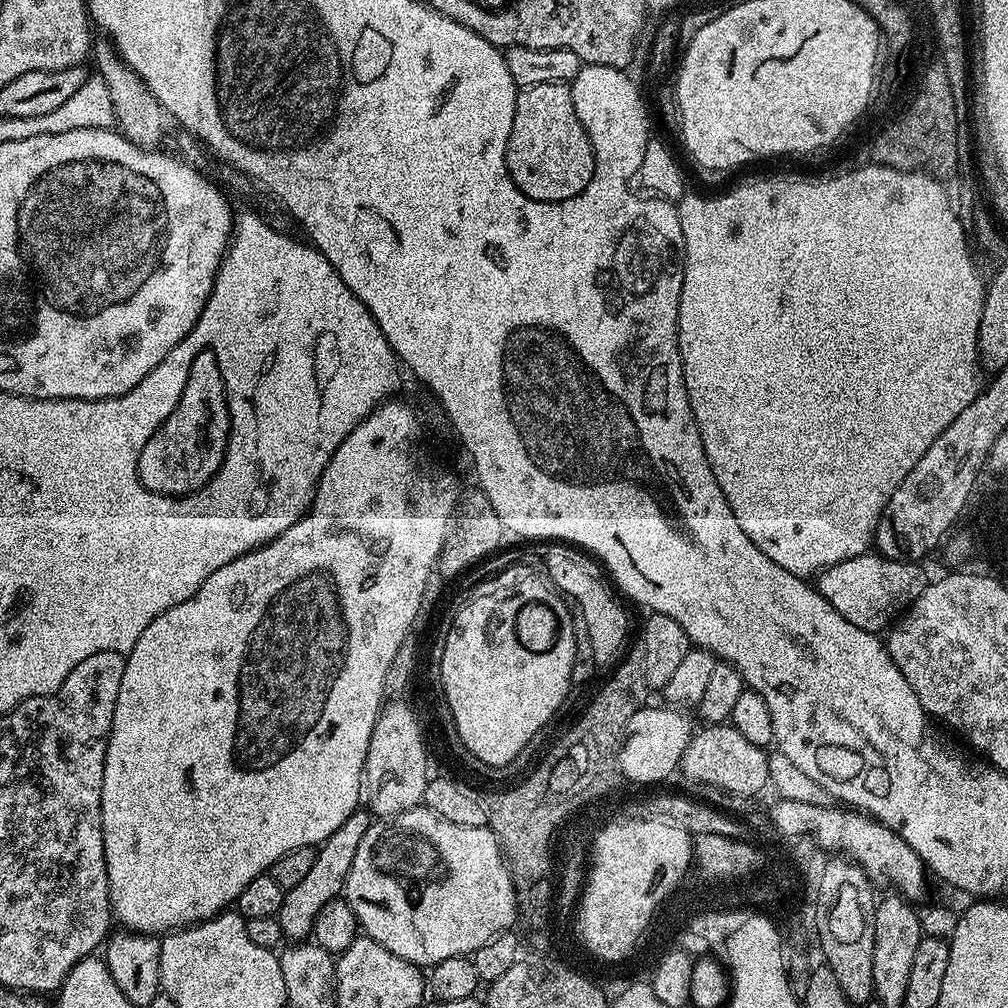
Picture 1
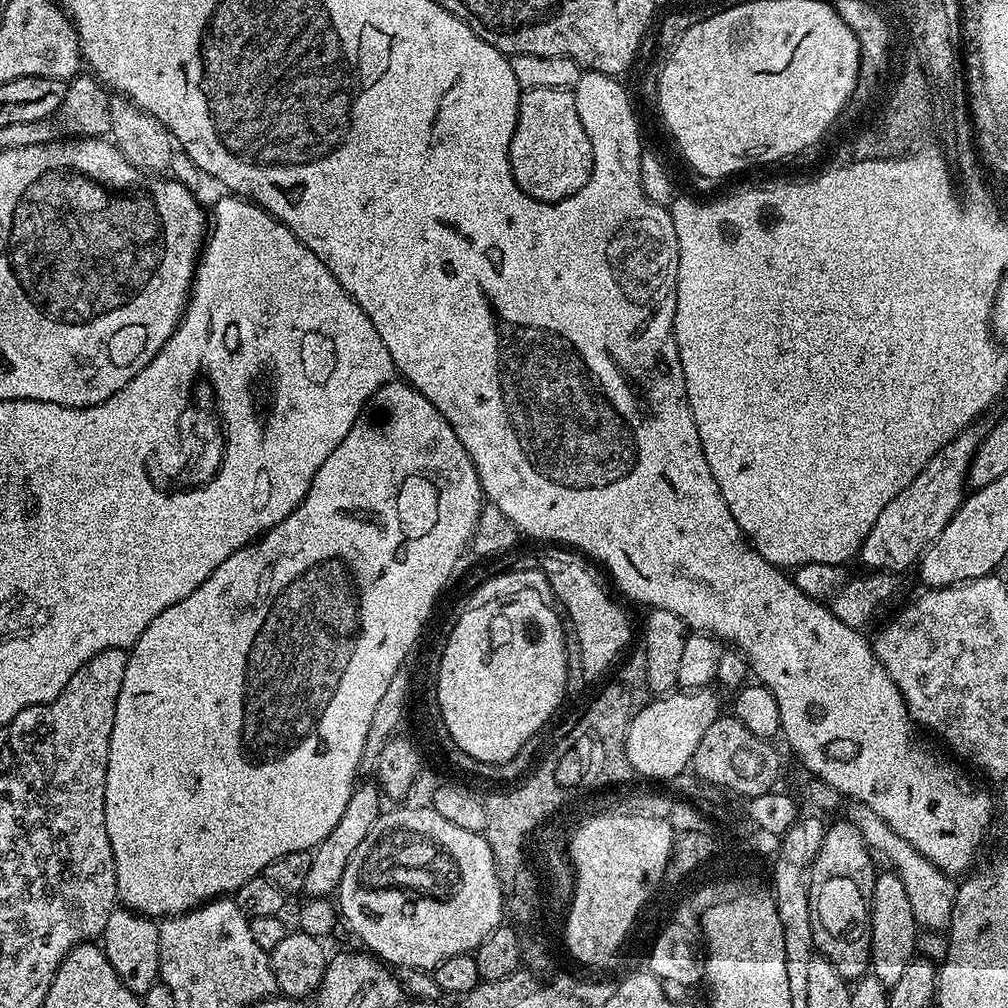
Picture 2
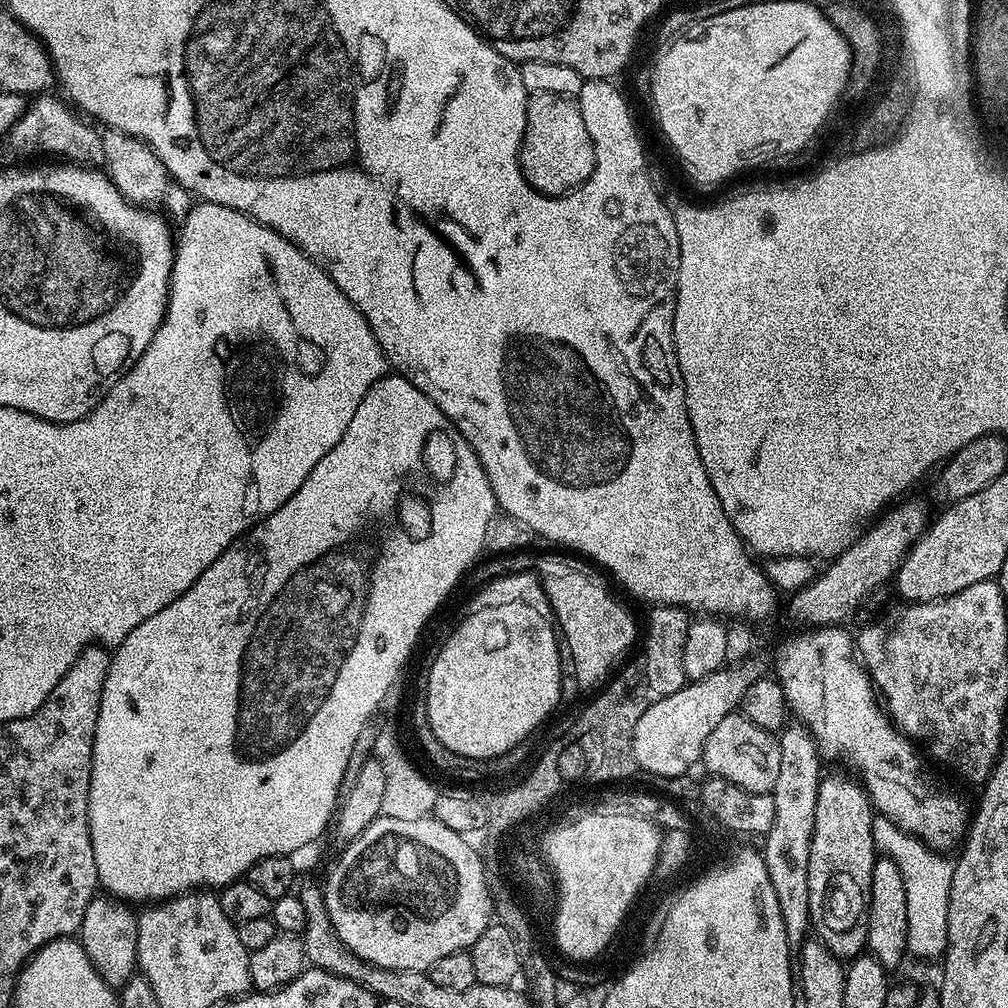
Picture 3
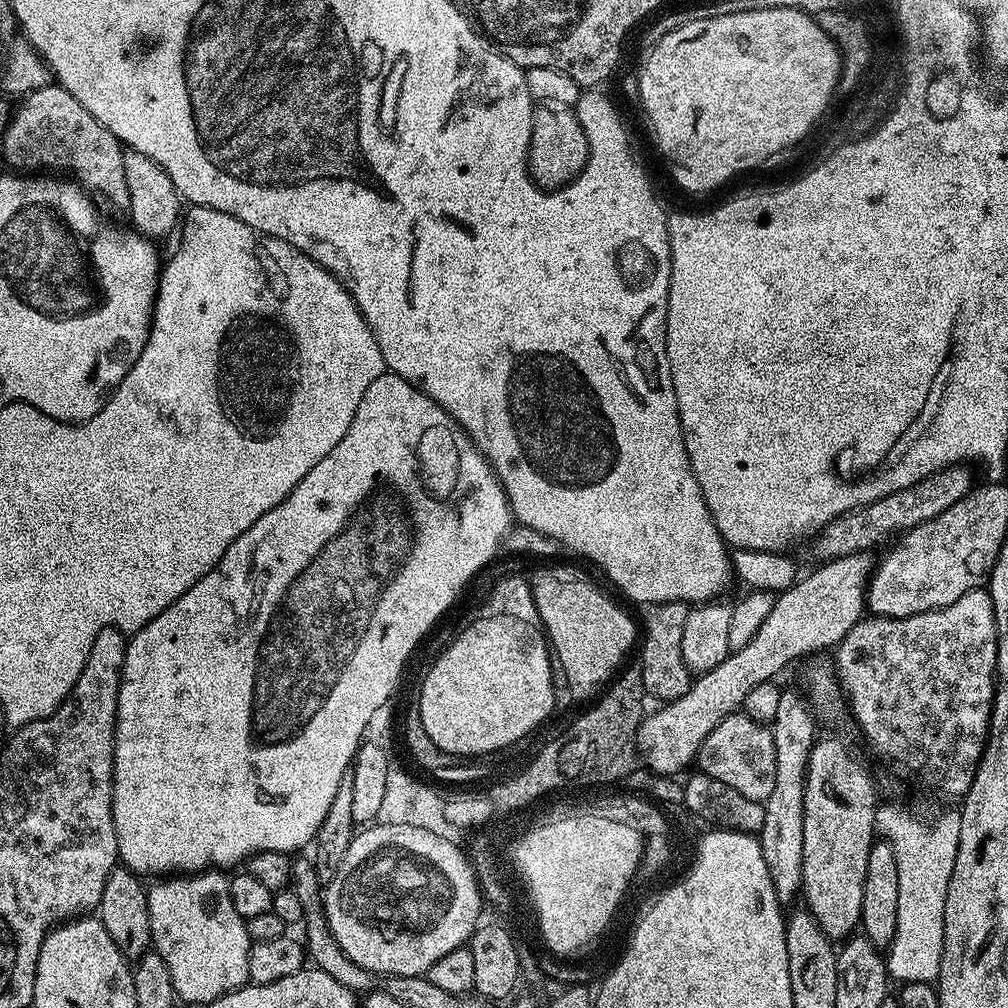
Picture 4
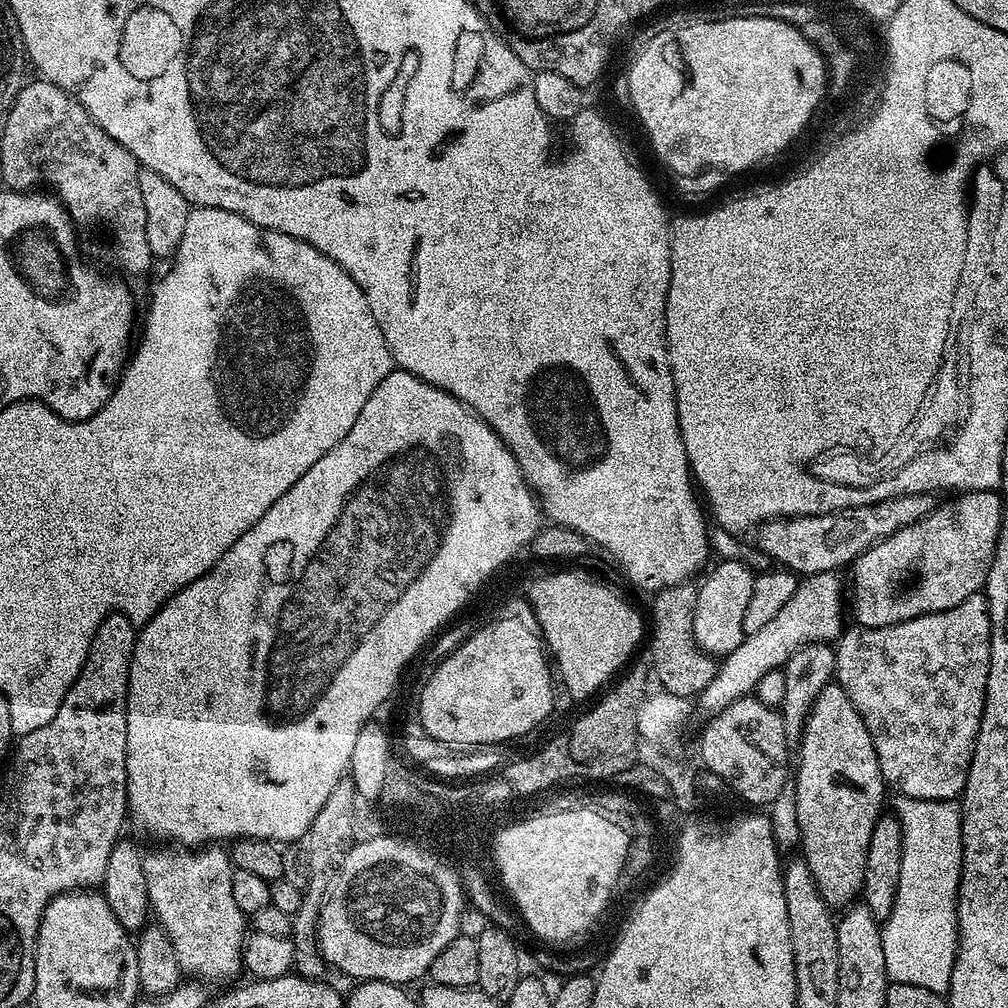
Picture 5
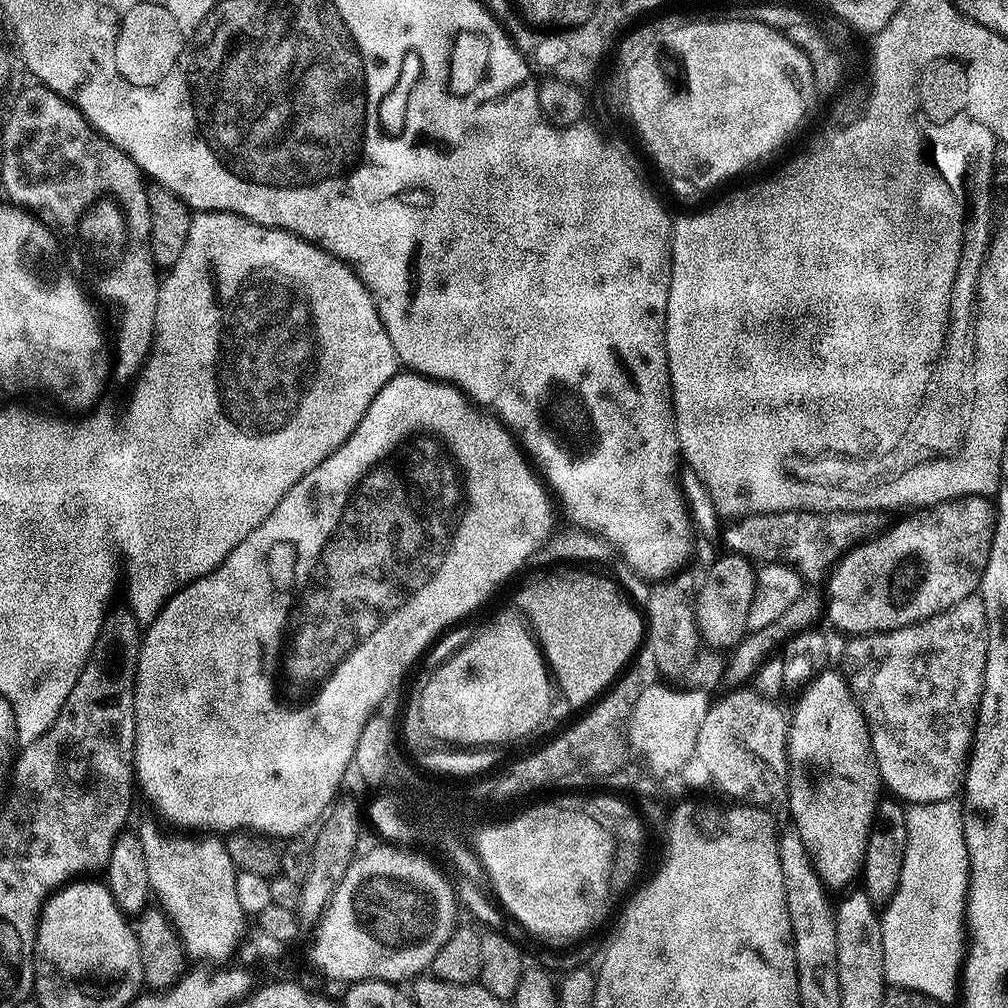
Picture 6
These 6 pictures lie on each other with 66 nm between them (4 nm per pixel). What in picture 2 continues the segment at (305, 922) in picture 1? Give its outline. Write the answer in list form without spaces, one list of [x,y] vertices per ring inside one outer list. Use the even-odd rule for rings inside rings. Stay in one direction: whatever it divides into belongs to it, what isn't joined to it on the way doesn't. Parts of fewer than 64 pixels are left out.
[[[361,783],[353,788],[350,794],[350,802],[346,802],[346,810],[342,810],[342,818],[338,818],[338,826],[326,834],[326,838],[320,844],[317,844],[312,852],[312,861],[310,862],[310,871],[306,877],[306,886],[303,895],[308,898],[313,897],[331,897],[340,887],[342,870],[346,870],[346,862],[350,862],[350,854],[358,850],[362,838],[370,834],[370,826],[378,822],[382,811],[382,793],[375,783]]]

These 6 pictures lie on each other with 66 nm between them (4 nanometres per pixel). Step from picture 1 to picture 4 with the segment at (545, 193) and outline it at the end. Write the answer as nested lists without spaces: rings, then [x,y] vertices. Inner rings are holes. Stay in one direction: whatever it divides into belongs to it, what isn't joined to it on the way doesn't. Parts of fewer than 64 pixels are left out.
[[[542,106],[533,113],[529,133],[529,175],[545,190],[563,187],[580,175],[589,156],[589,143],[581,128],[579,117],[571,110],[559,106]]]

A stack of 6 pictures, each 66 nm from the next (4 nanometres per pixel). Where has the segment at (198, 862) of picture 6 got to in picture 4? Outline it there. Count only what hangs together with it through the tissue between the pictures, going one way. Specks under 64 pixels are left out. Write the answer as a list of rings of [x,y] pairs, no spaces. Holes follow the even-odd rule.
[[[205,870],[195,874],[172,874],[167,878],[157,879],[153,883],[157,884],[147,889],[150,944],[155,955],[166,962],[177,1001],[185,1000],[188,1004],[207,1006],[211,1000],[217,1000],[249,983],[248,950],[254,942],[248,937],[243,918],[230,902],[228,881],[229,877],[223,871]]]

